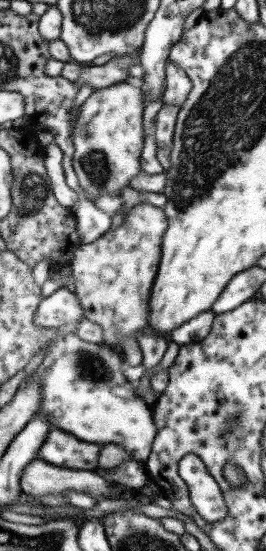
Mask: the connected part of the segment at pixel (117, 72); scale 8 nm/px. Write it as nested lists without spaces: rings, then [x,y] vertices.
[[[137,49],[137,52],[127,56],[114,56],[104,65],[92,65],[82,68],[77,80],[74,81],[74,85],[77,87],[77,91],[81,85],[89,85],[94,90],[120,83],[128,79],[128,69],[132,65],[139,63],[142,53],[141,49]]]

